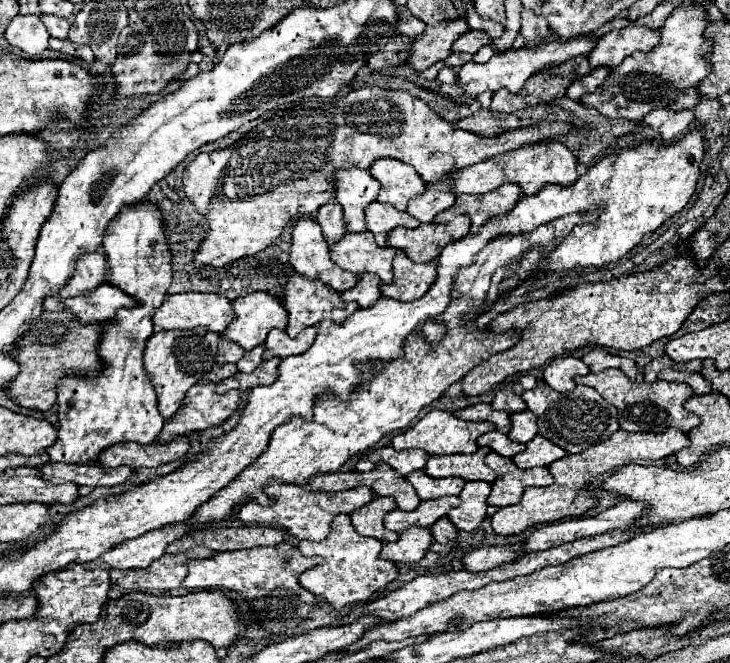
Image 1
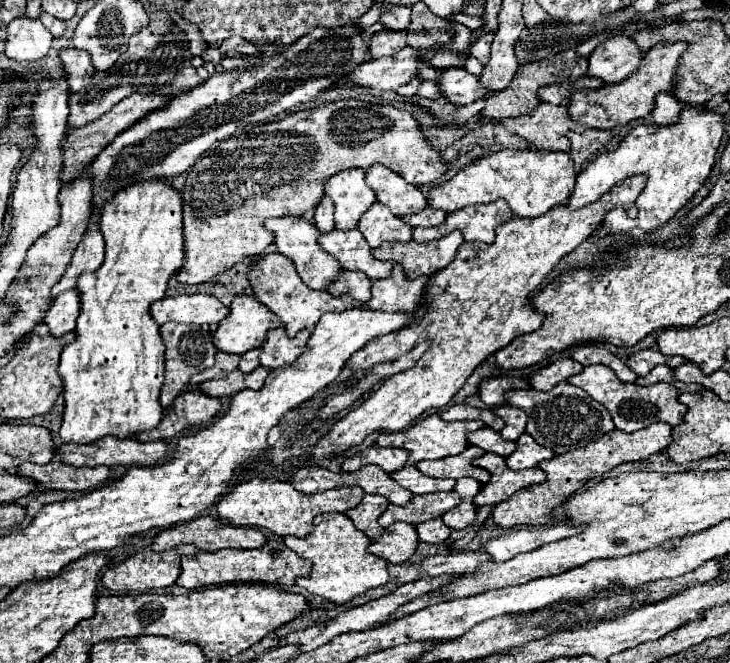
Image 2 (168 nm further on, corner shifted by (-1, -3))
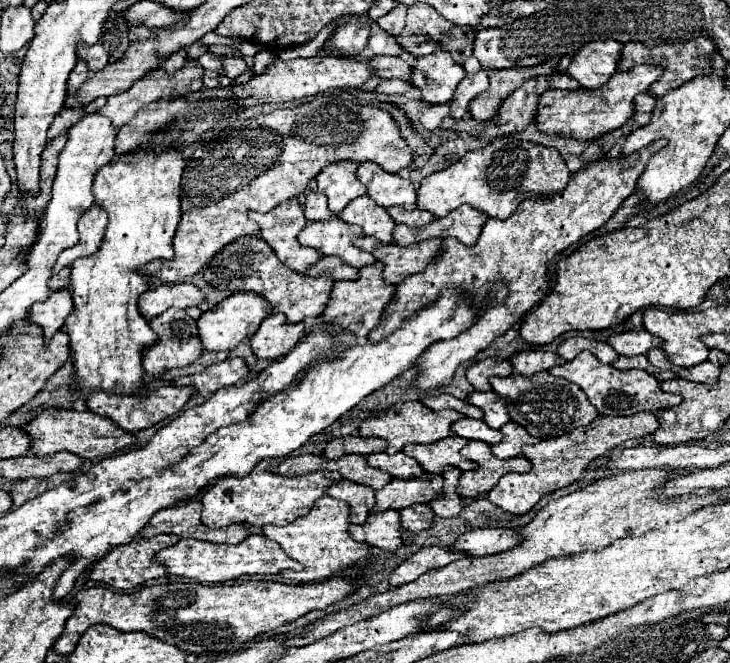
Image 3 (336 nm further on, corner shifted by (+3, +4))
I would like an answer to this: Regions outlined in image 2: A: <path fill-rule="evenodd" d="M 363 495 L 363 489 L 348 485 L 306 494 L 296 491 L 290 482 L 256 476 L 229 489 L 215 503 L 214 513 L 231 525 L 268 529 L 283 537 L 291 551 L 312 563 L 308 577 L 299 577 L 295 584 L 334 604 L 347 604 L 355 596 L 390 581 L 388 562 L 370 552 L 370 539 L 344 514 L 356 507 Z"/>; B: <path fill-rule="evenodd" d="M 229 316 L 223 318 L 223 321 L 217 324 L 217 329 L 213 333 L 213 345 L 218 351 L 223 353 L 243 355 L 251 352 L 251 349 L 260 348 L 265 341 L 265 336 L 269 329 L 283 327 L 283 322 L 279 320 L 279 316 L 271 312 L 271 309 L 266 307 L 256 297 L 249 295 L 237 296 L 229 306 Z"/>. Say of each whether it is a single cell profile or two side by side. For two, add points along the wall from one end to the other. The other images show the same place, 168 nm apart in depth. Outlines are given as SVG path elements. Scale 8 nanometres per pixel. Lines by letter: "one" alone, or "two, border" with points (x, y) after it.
A: two, border (343, 513), (321, 512), (313, 519), (312, 526), (305, 536), (283, 537)
B: one

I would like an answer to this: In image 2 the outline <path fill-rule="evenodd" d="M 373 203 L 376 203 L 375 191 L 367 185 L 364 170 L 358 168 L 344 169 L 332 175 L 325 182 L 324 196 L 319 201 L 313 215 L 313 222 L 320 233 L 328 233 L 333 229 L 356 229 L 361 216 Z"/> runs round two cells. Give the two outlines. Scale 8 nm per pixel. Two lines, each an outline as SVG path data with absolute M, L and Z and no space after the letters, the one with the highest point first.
M344 169L325 182L324 196L333 200L337 229L356 229L361 216L373 203L375 191L367 185L364 170Z
M323 196L319 204L315 208L313 222L320 233L328 233L336 228L334 222L334 204L333 200L327 196Z

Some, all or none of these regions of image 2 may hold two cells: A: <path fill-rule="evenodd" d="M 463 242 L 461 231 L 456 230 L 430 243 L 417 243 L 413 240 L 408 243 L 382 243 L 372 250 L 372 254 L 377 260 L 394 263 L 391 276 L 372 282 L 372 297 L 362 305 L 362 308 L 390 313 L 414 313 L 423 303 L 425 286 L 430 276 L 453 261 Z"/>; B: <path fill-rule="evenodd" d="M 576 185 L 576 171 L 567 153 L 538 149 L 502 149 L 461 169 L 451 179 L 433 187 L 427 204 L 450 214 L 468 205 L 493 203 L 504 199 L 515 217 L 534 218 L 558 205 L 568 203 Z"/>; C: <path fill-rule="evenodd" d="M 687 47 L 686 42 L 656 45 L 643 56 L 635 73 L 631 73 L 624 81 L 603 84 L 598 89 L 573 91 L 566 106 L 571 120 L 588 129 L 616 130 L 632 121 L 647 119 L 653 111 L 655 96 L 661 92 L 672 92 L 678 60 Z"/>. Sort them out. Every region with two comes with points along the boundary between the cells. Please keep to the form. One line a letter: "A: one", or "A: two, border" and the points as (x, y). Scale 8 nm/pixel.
A: two, border (394, 263), (397, 262), (401, 266), (408, 278), (429, 276)
B: one
C: one

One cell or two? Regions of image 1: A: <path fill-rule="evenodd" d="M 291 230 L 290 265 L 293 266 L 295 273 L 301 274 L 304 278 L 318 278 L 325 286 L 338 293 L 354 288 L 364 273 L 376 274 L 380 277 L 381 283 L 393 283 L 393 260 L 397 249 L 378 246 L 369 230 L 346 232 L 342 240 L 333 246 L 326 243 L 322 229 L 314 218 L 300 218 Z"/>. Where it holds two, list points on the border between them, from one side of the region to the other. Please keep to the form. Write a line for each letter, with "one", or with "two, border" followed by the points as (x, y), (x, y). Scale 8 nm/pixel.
A: two, border (329, 246), (328, 253), (331, 259), (339, 267), (359, 276)

